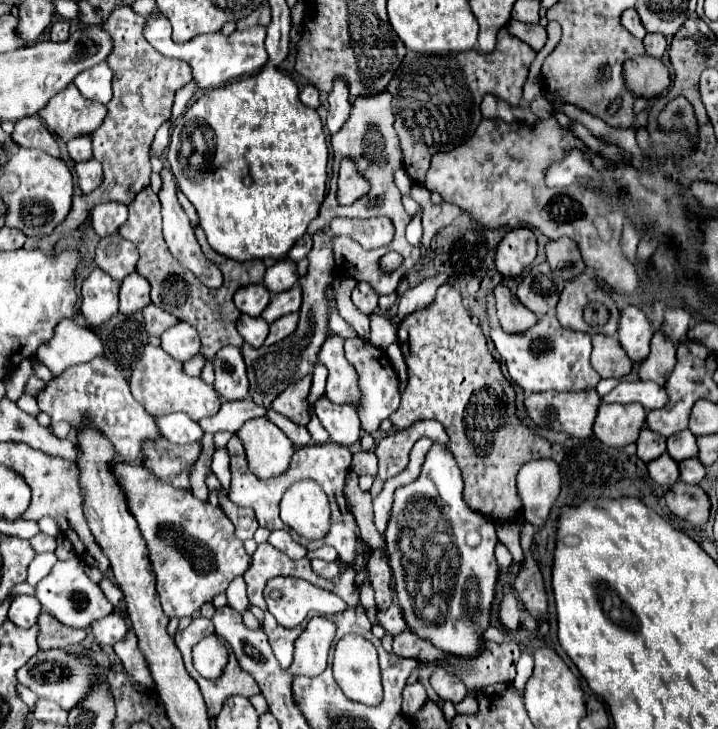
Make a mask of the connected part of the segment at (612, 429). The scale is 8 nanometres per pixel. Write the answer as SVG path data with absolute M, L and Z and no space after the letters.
M602 403L594 423L594 435L606 445L624 447L638 439L638 433L644 425L646 411L638 403L620 405L620 403Z

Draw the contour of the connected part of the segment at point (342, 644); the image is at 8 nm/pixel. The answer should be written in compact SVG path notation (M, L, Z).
M344 635L336 643L332 671L334 671L336 683L346 693L346 697L350 697L352 701L358 701L364 705L378 705L382 701L378 655L376 655L376 647L368 639L364 639L360 635Z

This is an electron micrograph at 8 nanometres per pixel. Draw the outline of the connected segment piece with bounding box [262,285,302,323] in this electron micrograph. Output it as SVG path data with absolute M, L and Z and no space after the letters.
M294 285L294 289L282 291L272 297L270 305L262 313L262 319L268 323L274 323L278 317L298 311L300 303L302 303L302 289L300 289L300 285Z

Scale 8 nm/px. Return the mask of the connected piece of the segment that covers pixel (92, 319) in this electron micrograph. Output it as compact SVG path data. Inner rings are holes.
M102 269L92 273L82 283L82 313L88 327L98 327L118 313L118 289L120 283L106 275Z

